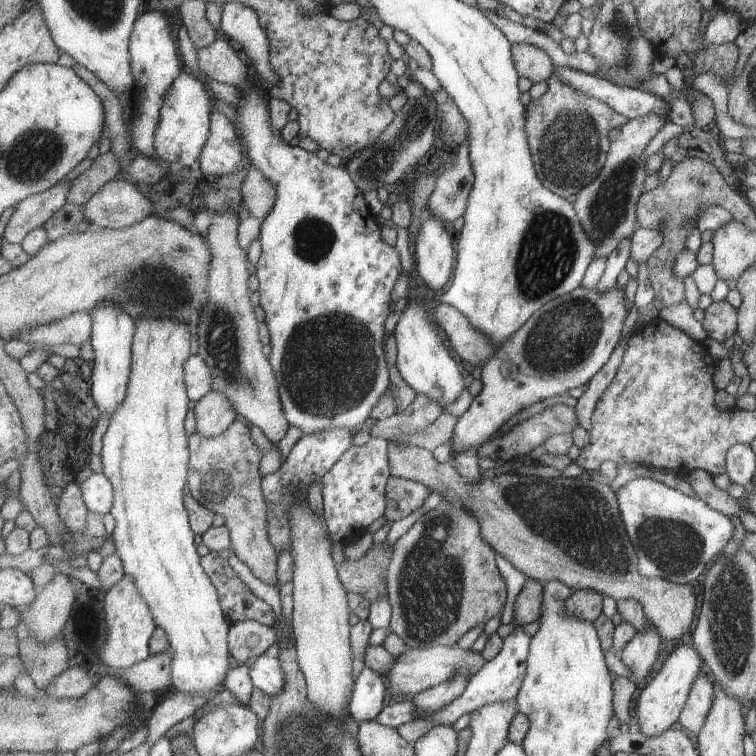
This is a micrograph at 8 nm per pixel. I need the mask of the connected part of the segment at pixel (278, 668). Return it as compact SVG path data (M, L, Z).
M267 653L258 656L251 665L251 680L255 687L261 688L269 696L281 694L287 684L281 659Z

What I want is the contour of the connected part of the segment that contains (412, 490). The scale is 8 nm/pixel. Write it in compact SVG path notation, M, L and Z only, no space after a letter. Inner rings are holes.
M392 475L386 493L388 502L386 518L394 522L421 508L433 492L425 484Z

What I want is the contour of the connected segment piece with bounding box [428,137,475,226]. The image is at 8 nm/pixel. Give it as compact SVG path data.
M467 137L457 152L457 161L437 178L436 188L428 202L431 214L449 226L457 218L463 218L474 182Z

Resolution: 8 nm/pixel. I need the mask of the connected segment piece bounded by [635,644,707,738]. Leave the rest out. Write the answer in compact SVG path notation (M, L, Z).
M678 644L668 656L658 673L648 682L638 696L636 702L635 721L645 736L655 738L663 736L680 720L681 713L687 704L689 694L697 678L707 671L703 657L693 644Z

